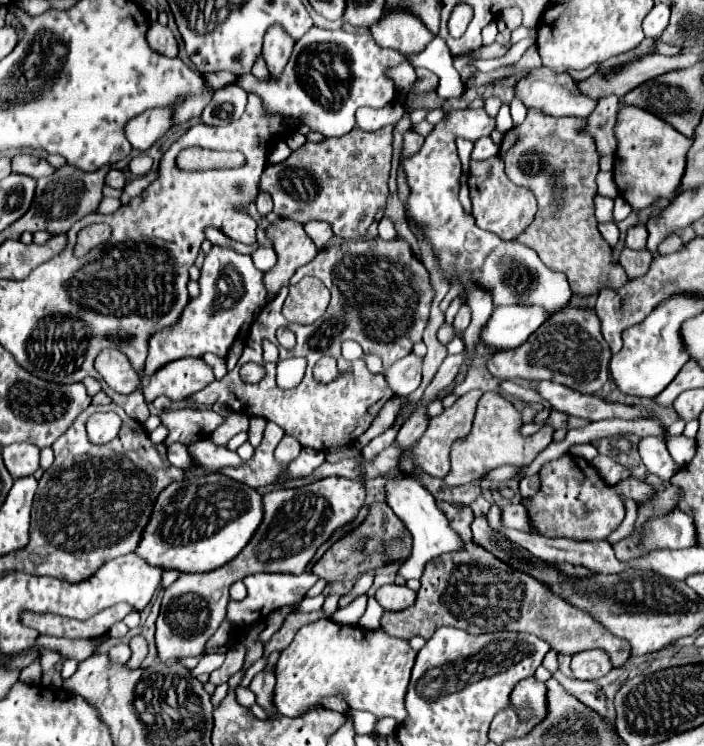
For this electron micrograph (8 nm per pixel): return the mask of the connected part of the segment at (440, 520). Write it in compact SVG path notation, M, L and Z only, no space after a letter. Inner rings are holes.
M394 477L394 479L388 481L386 495L388 495L386 497L386 503L402 519L402 523L406 525L406 529L412 535L412 553L406 559L406 563L402 563L400 569L398 569L398 573L404 579L420 579L422 577L422 571L424 571L424 565L430 559L440 557L444 553L452 553L452 551L464 549L462 537L450 527L446 515L438 509L434 497L418 481L412 481L408 477Z

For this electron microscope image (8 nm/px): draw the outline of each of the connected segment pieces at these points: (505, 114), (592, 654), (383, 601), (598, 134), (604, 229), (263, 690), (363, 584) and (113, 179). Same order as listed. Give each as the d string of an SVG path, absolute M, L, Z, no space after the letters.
M502 105L502 107L500 107L500 111L498 111L498 115L496 115L496 127L498 127L500 133L506 133L506 131L510 131L510 127L514 127L514 125L512 125L512 119L510 119L508 105Z
M592 649L586 653L574 655L570 667L574 671L574 677L584 679L584 681L600 679L612 671L610 657L606 657L606 653L602 653L602 649Z
M382 585L374 597L382 605L382 609L402 611L414 603L416 593L412 589L408 589L406 585Z
M608 95L608 97L602 97L598 101L598 107L594 109L594 113L590 113L590 117L586 117L588 129L590 129L592 137L596 139L598 151L602 155L614 155L616 153L618 141L614 135L614 127L616 127L618 107L620 107L620 99L614 95Z
M615 222L600 223L598 224L598 229L607 243L610 243L610 247L616 247L620 233Z
M264 671L258 673L258 675L252 679L252 683L250 683L250 689L252 689L252 693L256 695L256 703L258 703L262 709L266 709L266 713L268 713L270 719L278 717L278 713L276 713L276 709L274 709L274 685L276 685L274 675L272 675L272 673L264 673Z
M366 573L366 575L358 577L358 581L356 581L354 589L352 589L350 593L346 593L346 595L342 595L342 597L340 597L340 603L338 603L338 607L346 607L346 605L348 605L350 601L354 601L358 595L364 595L364 593L368 593L368 589L372 587L372 581L374 581L374 573Z
M110 169L110 171L108 171L108 175L106 175L106 185L122 189L122 187L126 185L126 177L124 177L124 173L122 173L122 171L118 171L118 169Z

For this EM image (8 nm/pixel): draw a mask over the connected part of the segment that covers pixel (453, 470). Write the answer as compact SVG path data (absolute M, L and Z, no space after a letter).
M496 391L484 393L482 399L478 401L472 431L466 437L456 439L452 443L450 473L444 477L444 483L448 487L458 487L458 485L470 483L470 481L486 475L490 469L500 467L500 465L514 465L514 467L530 465L536 459L536 455L552 443L554 427L546 425L540 433L534 433L530 437L522 437L520 435L522 425L524 425L524 421L522 421L520 411L508 399L504 399Z

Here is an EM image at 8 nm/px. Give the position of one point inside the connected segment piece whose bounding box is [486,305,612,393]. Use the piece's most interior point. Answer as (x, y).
(570, 349)

